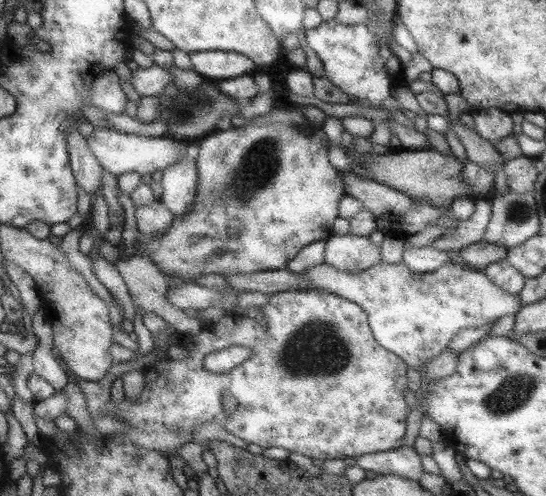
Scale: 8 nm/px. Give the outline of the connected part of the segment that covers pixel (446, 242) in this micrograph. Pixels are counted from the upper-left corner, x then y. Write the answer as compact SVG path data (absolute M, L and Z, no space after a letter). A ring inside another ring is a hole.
M490 197L476 198L475 209L466 222L460 224L458 229L452 232L444 233L432 243L434 250L448 251L462 249L481 242L485 238L485 230L491 219L491 201Z

